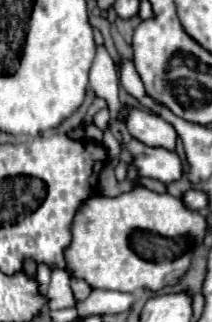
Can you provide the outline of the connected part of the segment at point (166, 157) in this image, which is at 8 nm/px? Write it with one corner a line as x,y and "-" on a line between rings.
132,140
128,144
128,152
134,156
134,164
140,170
140,176
148,176
164,184
170,184
180,180
184,174
178,154
166,148
150,148
142,146
142,142
138,140

